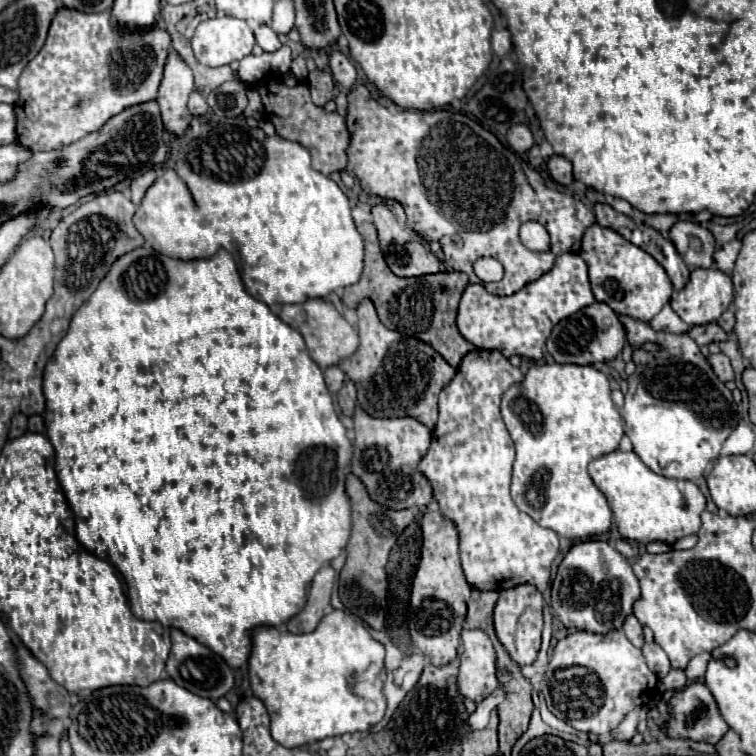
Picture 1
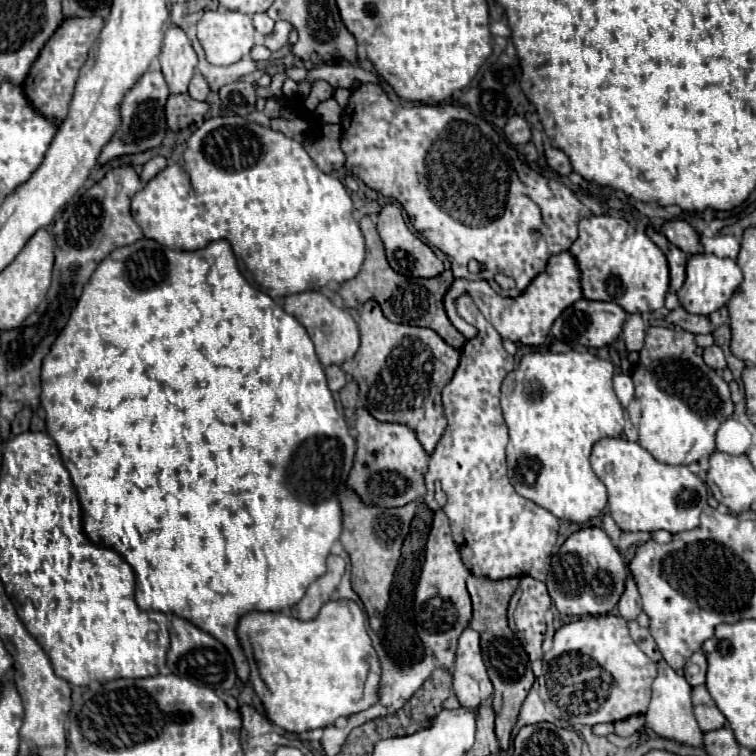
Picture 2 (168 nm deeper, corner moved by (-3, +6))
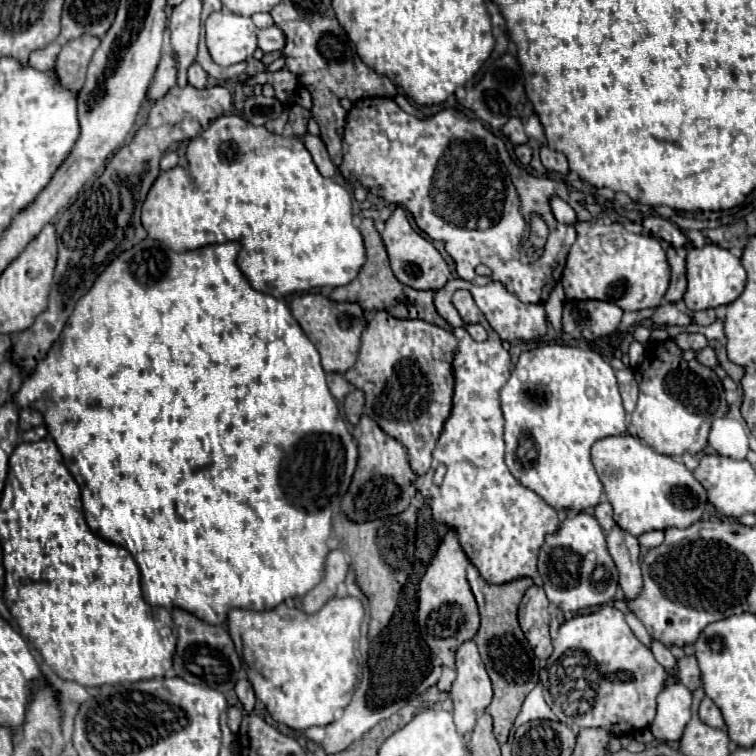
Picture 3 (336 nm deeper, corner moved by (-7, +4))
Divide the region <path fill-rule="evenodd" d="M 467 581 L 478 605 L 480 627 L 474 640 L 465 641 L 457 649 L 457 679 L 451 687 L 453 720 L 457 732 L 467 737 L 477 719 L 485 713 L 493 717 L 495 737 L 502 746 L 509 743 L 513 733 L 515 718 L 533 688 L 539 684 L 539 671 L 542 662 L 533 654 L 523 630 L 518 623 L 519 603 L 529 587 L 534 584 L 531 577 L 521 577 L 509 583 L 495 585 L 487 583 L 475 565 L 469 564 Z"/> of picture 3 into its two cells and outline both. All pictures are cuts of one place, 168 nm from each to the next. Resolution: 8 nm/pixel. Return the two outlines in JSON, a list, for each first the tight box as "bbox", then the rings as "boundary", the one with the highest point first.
[{"bbox":[466,564,542,746],"boundary":[[[472,564],[467,568],[466,577],[480,613],[480,627],[474,640],[493,689],[493,698],[486,710],[493,717],[493,728],[498,743],[505,746],[505,741],[509,743],[511,739],[515,718],[519,715],[527,694],[540,681],[539,671],[542,662],[533,654],[533,648],[525,638],[517,617],[519,603],[534,581],[531,577],[521,577],[500,585],[487,583],[477,567]]]},{"bbox":[448,640,493,737],"boundary":[[[475,640],[465,641],[458,647],[455,661],[457,661],[457,679],[453,681],[453,687],[448,693],[451,693],[452,715],[457,732],[463,737],[467,737],[473,731],[477,719],[485,713],[485,709],[491,704],[493,689]]]}]

